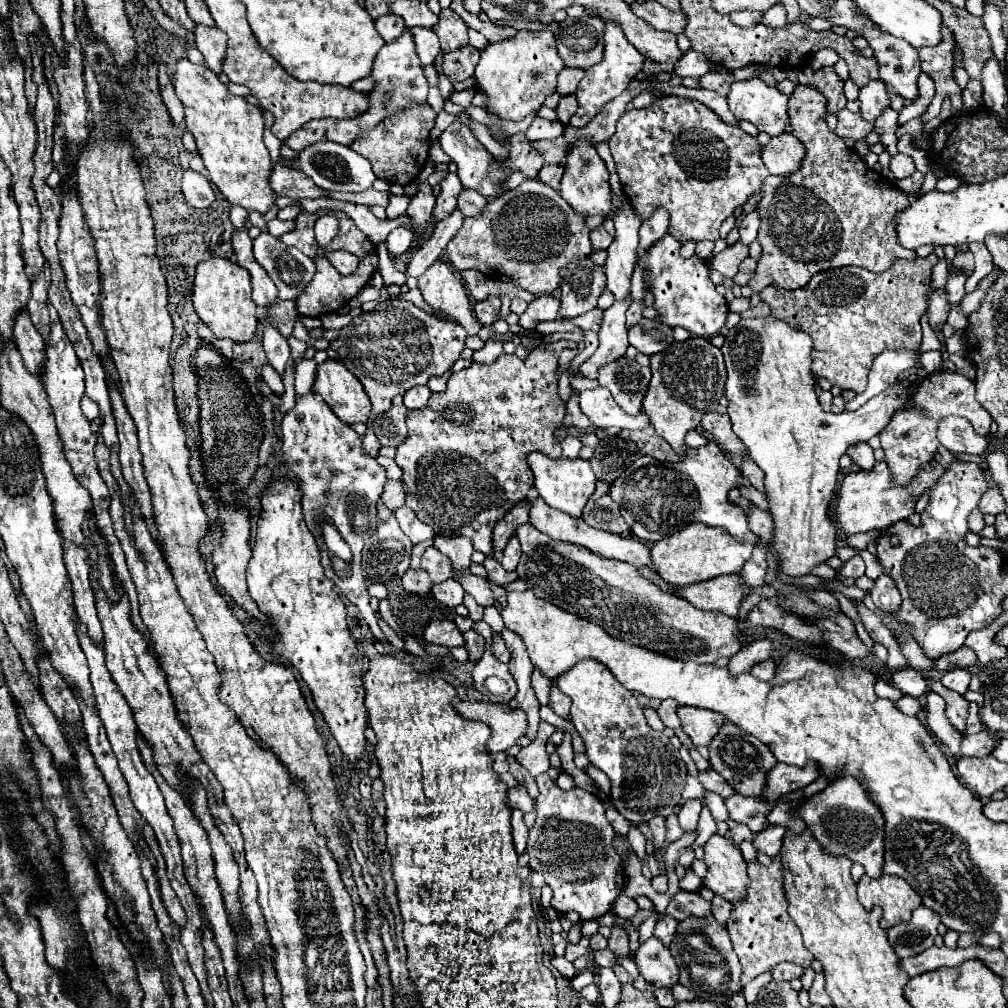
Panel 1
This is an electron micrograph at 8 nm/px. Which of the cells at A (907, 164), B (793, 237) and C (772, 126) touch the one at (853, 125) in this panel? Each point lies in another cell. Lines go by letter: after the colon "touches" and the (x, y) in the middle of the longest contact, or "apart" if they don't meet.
A: apart
B: touches (838, 136)
C: apart

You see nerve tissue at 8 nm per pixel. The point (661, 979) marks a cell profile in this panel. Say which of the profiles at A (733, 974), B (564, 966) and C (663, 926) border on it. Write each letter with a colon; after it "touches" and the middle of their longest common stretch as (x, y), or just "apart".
A: touches (675, 962)
B: apart
C: touches (661, 940)

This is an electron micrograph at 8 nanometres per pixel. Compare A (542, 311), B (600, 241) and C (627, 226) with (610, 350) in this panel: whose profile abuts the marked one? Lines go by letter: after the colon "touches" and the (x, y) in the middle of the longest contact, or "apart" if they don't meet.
A: apart
B: apart
C: touches (622, 298)

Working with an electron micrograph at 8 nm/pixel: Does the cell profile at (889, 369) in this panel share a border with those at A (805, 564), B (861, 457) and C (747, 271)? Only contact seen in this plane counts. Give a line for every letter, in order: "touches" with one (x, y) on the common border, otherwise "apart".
A: touches (872, 396)
B: apart
C: apart

